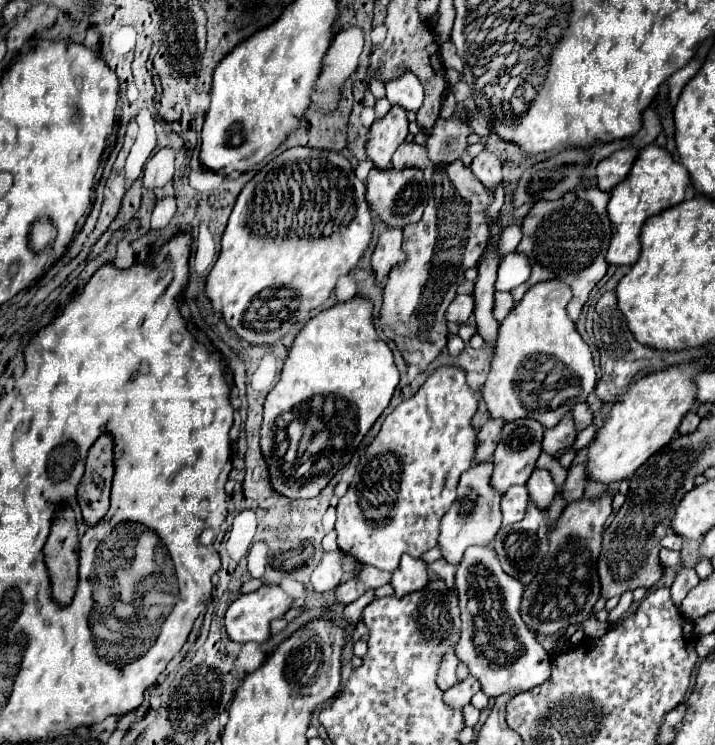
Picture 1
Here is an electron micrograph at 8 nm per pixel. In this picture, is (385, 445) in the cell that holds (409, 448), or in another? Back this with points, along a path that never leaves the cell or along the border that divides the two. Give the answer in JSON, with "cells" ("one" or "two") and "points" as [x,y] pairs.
{"cells":"one","points":[[408,450]]}

